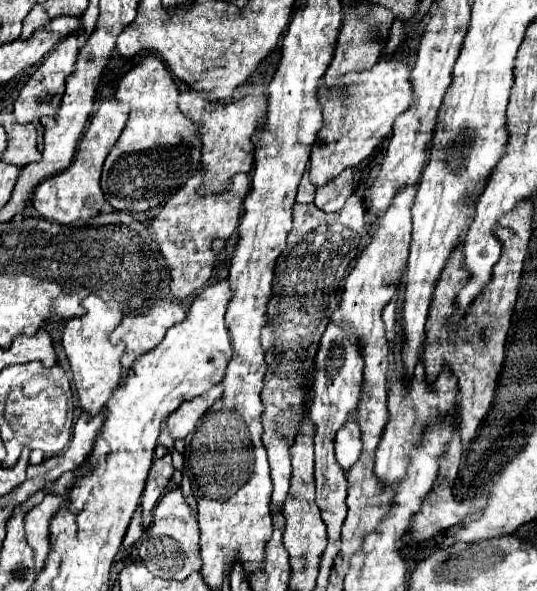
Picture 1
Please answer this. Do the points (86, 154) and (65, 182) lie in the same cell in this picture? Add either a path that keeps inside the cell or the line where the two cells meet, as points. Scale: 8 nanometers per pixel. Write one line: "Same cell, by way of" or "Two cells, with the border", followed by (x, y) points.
Same cell, by way of (72, 184)

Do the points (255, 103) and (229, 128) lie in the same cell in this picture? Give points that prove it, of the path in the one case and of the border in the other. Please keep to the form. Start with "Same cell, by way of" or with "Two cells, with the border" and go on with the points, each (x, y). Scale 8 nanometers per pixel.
Same cell, by way of (239, 113)

